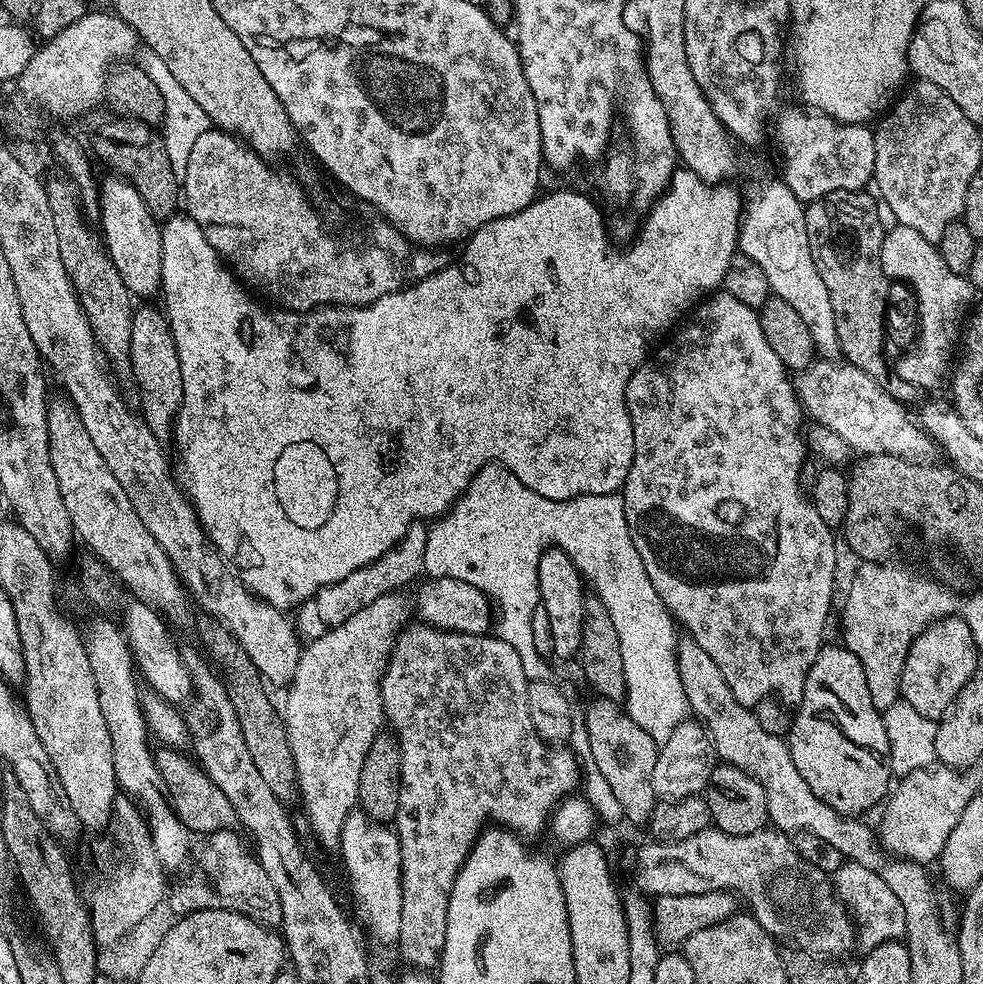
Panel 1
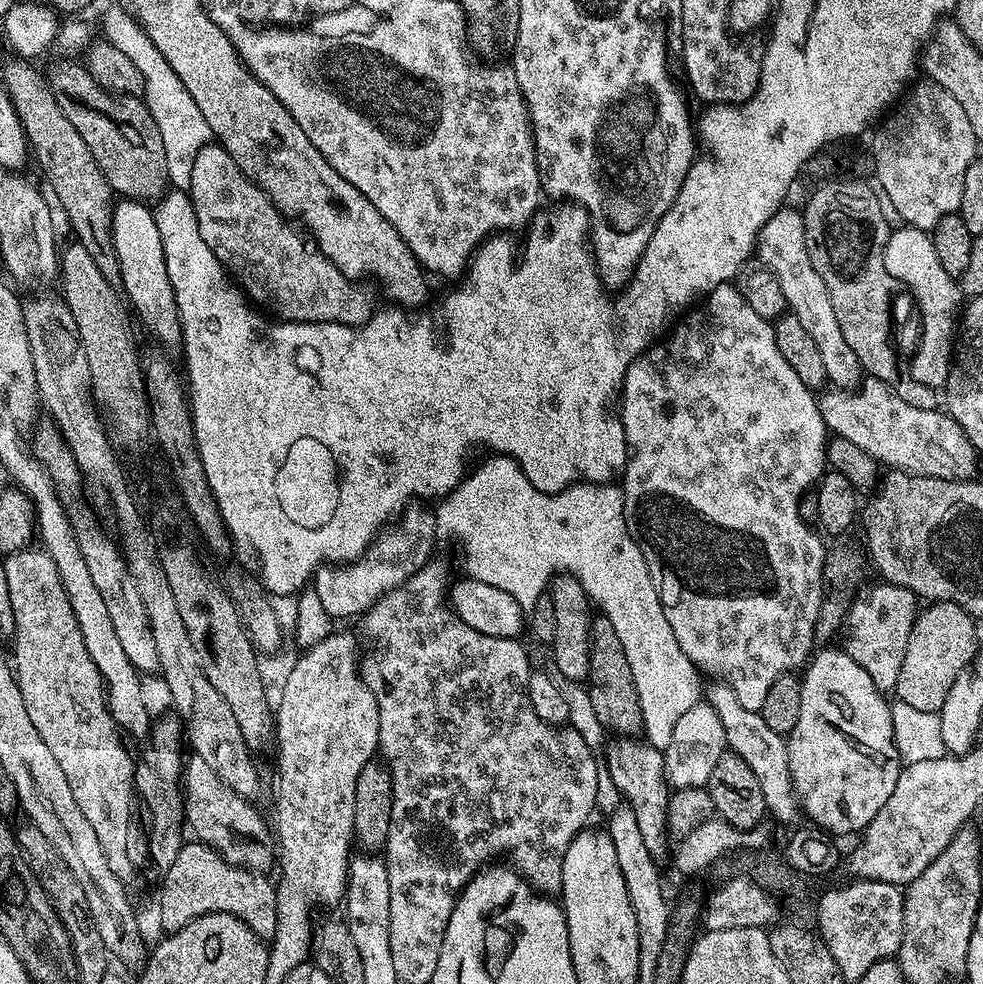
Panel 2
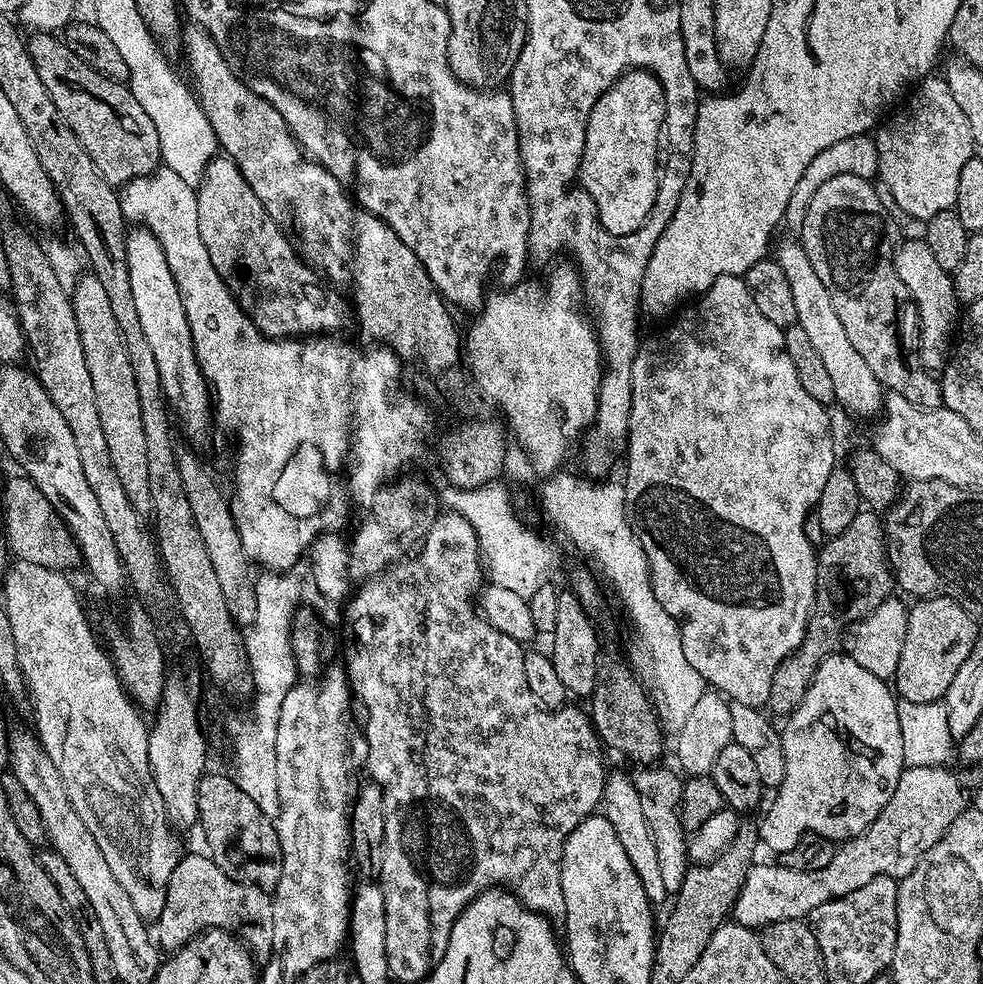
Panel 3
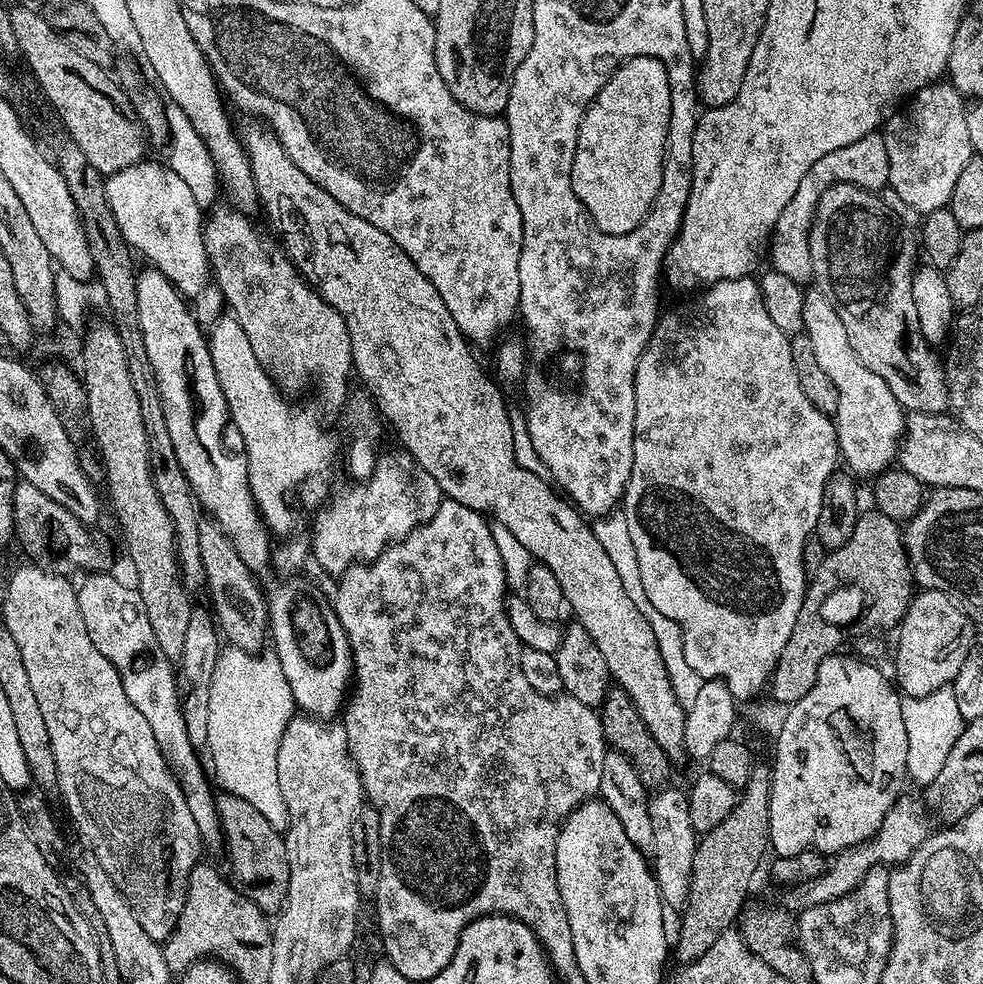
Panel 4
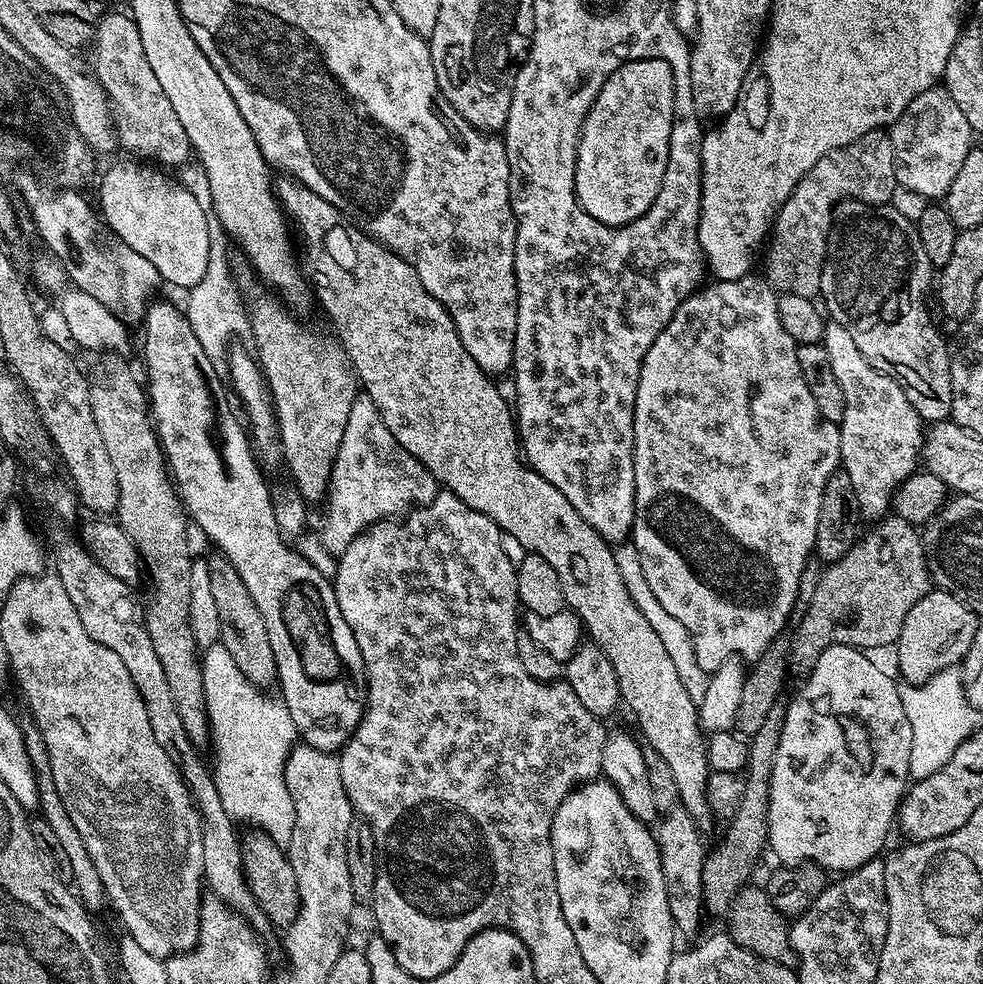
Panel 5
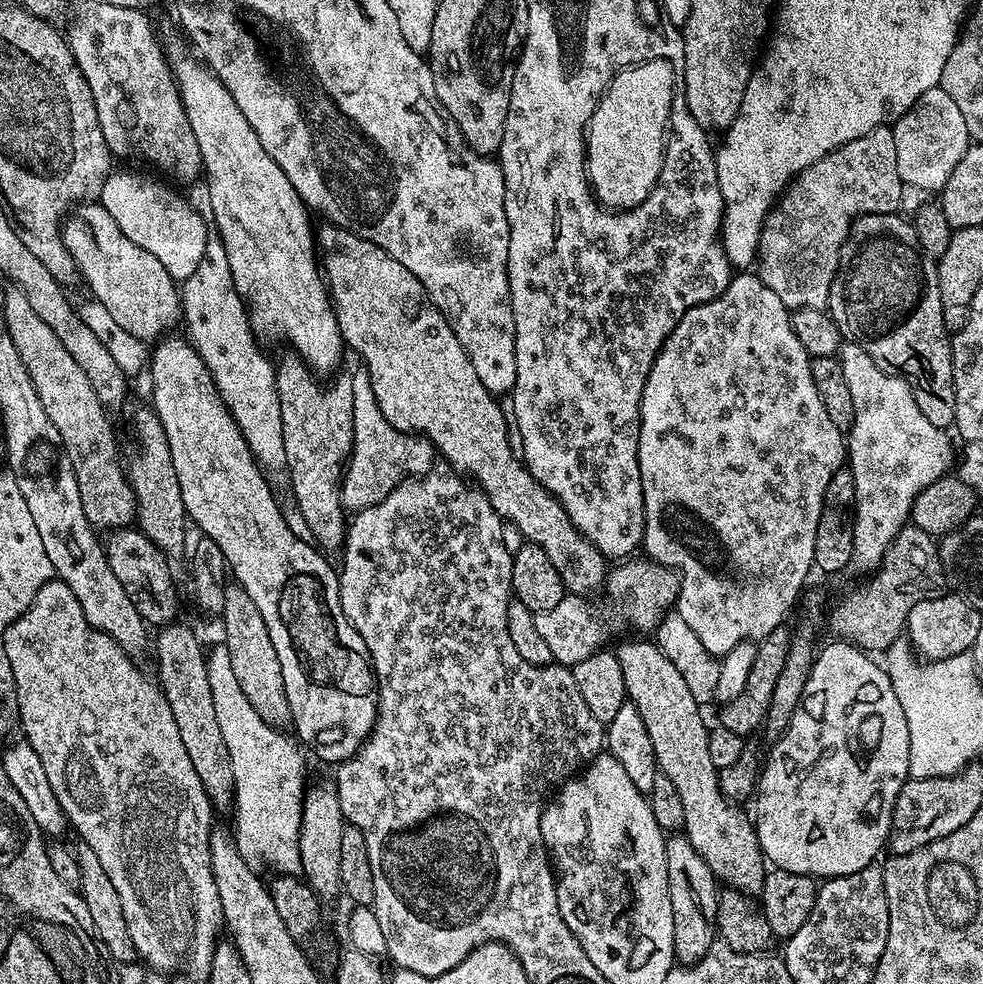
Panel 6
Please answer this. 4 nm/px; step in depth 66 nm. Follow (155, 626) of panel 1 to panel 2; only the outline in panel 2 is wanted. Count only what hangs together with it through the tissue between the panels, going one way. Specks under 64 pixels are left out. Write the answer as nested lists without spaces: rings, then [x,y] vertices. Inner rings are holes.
[[[72,508],[70,512],[72,529],[78,538],[78,550],[82,550],[82,562],[90,570],[90,578],[94,578],[94,586],[98,586],[98,594],[102,594],[102,602],[106,602],[106,610],[110,613],[110,622],[118,634],[118,642],[126,658],[136,667],[137,672],[147,674],[159,673],[158,646],[154,644],[154,634],[150,628],[150,618],[146,614],[146,606],[142,606],[142,597],[138,594],[138,586],[134,586],[134,578],[128,569],[128,563],[117,543],[104,536],[95,518],[84,508]]]

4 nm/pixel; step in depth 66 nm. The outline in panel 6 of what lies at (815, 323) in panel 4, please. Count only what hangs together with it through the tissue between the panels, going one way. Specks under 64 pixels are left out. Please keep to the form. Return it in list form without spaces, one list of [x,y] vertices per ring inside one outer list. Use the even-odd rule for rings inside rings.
[[[845,343],[838,359],[854,402],[854,422],[846,432],[846,464],[854,474],[856,491],[852,564],[871,573],[883,565],[886,550],[909,523],[918,494],[936,479],[949,475],[948,467],[954,464],[952,440],[945,429],[934,426],[918,410],[908,383],[883,372],[863,346]]]

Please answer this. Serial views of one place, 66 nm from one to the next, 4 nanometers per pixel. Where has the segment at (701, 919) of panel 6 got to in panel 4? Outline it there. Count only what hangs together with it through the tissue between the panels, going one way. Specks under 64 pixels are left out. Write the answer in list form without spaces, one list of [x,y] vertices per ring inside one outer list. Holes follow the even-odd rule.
[[[664,786],[649,799],[648,809],[654,830],[654,842],[650,849],[652,873],[656,875],[656,885],[669,909],[683,909],[690,894],[690,874],[694,866],[694,854],[698,843],[698,834],[690,822],[688,793],[682,787]]]

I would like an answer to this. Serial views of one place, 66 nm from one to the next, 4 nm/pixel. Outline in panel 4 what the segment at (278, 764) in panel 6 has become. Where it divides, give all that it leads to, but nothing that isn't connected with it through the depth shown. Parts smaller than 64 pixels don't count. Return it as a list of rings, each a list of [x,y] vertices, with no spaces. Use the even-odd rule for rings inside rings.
[[[221,647],[210,678],[206,718],[206,751],[212,755],[211,771],[223,791],[246,798],[270,826],[281,830],[287,829],[288,811],[282,786],[278,786],[278,746],[296,711],[290,682],[282,672],[282,662],[275,651],[253,654],[241,648]]]

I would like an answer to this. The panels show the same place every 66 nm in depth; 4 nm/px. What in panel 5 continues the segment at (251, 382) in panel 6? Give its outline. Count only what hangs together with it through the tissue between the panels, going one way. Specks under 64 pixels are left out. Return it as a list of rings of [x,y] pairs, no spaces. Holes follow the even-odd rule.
[[[215,218],[208,221],[208,233],[210,234],[210,254],[206,262],[206,274],[202,274],[202,282],[187,289],[188,308],[186,315],[190,322],[190,330],[198,337],[202,350],[206,350],[206,358],[216,369],[225,367],[228,359],[229,348],[235,336],[247,337],[250,332],[248,323],[248,310],[244,306],[244,298],[236,288],[236,282],[232,278],[232,266],[230,263],[230,251],[228,246],[230,237],[224,231],[222,222]]]

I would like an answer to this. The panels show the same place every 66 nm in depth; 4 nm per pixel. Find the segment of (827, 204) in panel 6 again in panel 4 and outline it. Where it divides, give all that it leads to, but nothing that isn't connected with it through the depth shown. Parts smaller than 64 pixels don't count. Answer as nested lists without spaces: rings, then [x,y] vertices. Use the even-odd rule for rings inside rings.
[[[879,131],[866,134],[866,138],[858,138],[858,142],[850,142],[850,146],[842,146],[839,150],[830,150],[830,154],[825,154],[824,157],[818,158],[818,162],[814,162],[814,166],[810,166],[810,170],[806,170],[802,182],[798,182],[798,190],[794,190],[794,198],[790,198],[790,202],[783,208],[782,214],[778,214],[776,230],[770,237],[771,267],[777,272],[786,274],[786,278],[790,278],[795,284],[807,285],[807,280],[809,283],[813,279],[812,259],[810,258],[812,222],[816,218],[816,207],[822,198],[822,194],[826,194],[826,190],[830,190],[830,186],[835,184],[853,184],[867,192],[879,193],[881,189],[889,185],[889,178],[890,157],[886,155],[886,142]]]

